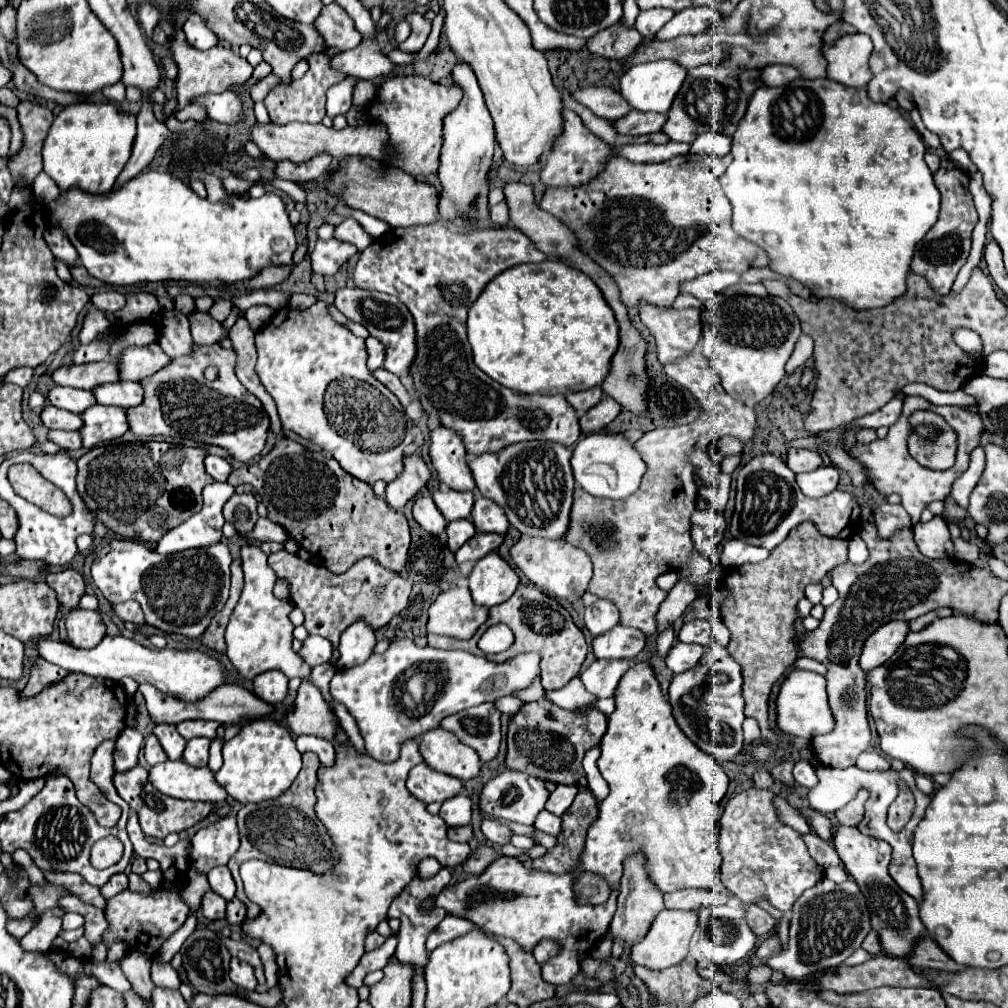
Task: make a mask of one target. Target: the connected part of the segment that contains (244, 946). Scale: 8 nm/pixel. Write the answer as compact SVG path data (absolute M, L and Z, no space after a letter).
M222 937L222 941L228 947L228 951L230 951L232 957L236 957L240 961L246 961L248 965L254 967L258 985L264 987L266 985L266 979L264 979L264 967L262 967L262 961L258 957L258 951L250 943L244 943L244 941L234 941L234 939L228 939L228 937Z

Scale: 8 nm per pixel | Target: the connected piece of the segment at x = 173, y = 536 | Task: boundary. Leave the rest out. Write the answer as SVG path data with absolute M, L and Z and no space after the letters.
M212 483L204 487L204 503L202 509L186 519L182 525L168 531L156 545L158 553L176 553L192 547L204 547L214 545L222 541L222 507L228 501L228 497L234 495L234 487L224 483Z

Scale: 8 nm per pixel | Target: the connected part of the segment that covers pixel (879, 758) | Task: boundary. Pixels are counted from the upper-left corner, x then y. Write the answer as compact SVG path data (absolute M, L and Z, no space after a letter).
M864 751L858 757L856 767L866 769L866 771L888 771L890 769L890 763L888 763L888 759L884 755L878 755L874 751Z

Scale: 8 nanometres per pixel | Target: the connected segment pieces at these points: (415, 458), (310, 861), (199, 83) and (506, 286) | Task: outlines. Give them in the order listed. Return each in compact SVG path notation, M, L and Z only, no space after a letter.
M406 453L404 455L404 469L400 477L396 477L386 487L386 501L390 507L400 511L422 487L426 487L430 479L430 471L424 463L424 459L418 453Z
M302 753L304 767L294 781L294 785L282 793L276 799L264 801L264 803L248 803L238 811L238 833L240 833L240 849L232 859L228 861L228 867L236 879L238 893L236 897L242 895L240 891L240 873L238 867L242 861L248 859L260 859L266 863L276 863L284 867L296 867L296 869L308 869L312 873L324 873L336 867L340 855L336 851L336 845L332 843L326 827L320 823L320 819L314 813L316 805L316 783L318 783L318 769L320 761L316 753Z
M178 29L176 39L172 41L172 51L174 51L174 59L176 59L178 67L180 67L178 83L176 83L176 89L178 89L178 109L188 105L190 99L196 97L196 95L222 93L222 91L230 89L232 85L248 81L250 75L252 75L250 63L246 59L242 59L240 55L232 53L230 49L214 47L214 49L208 49L208 51L198 51L198 49L190 47L186 43L186 35L184 35L182 29Z
M560 259L516 265L494 277L468 311L468 339L474 351L474 363L488 377L514 391L542 395L584 391L602 385L610 369L610 359L620 345L614 311L598 285Z

